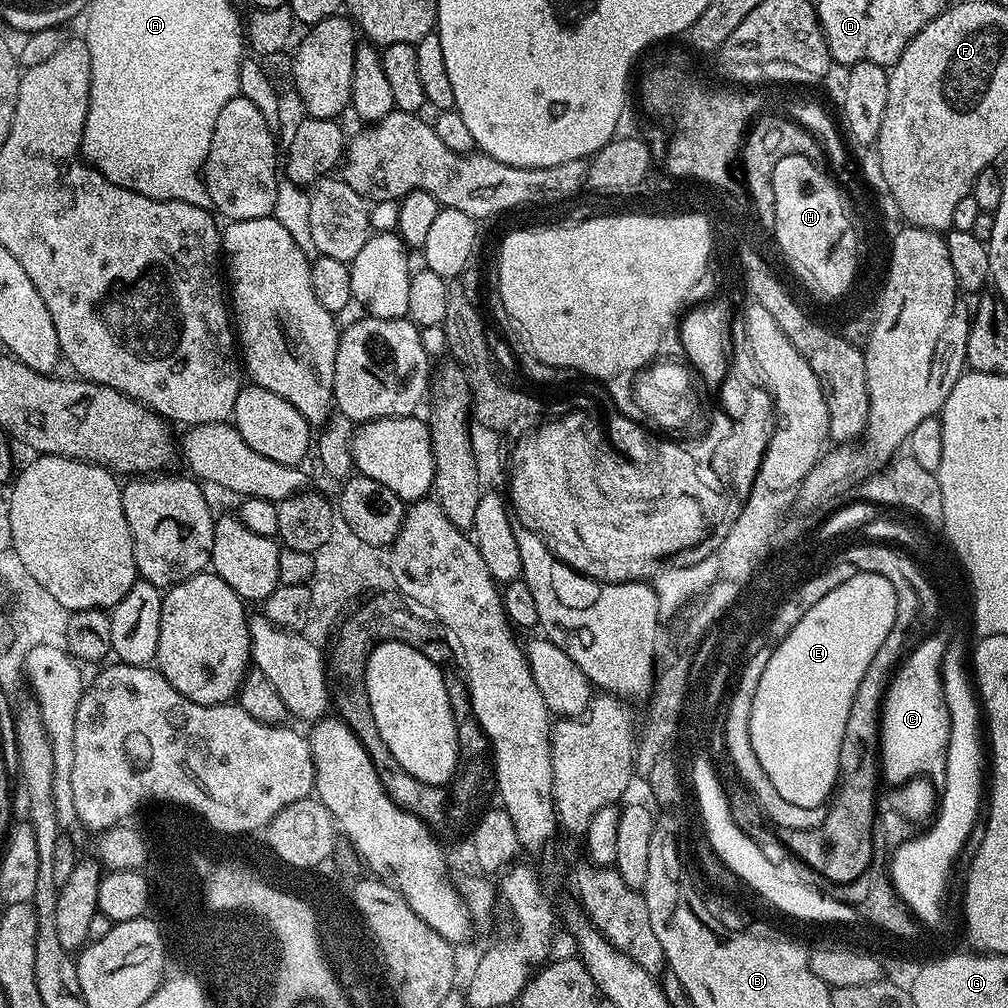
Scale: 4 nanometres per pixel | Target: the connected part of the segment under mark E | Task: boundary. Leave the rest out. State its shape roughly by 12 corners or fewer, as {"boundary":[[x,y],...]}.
{"boundary":[[859,572],[774,647],[750,746],[786,802],[840,775],[848,704],[895,623]]}

